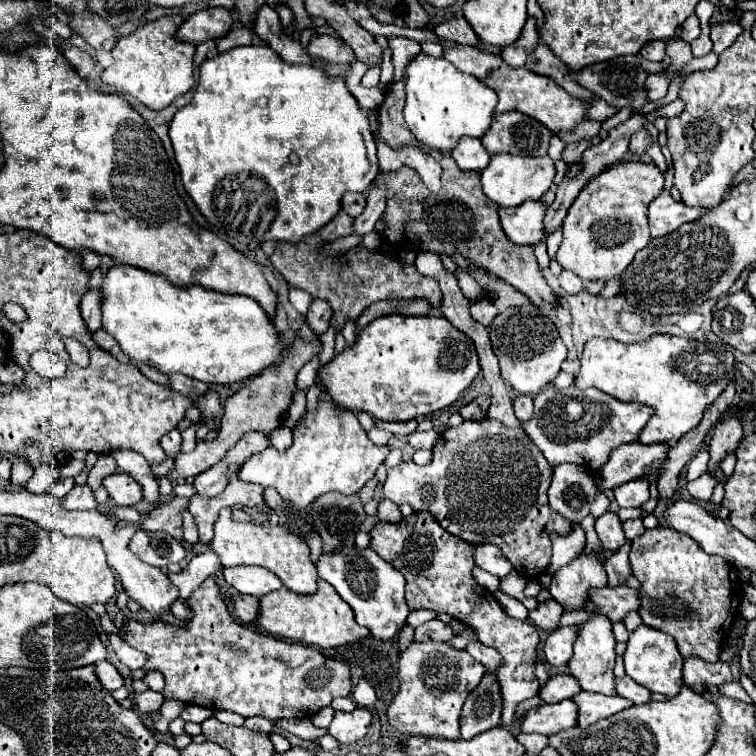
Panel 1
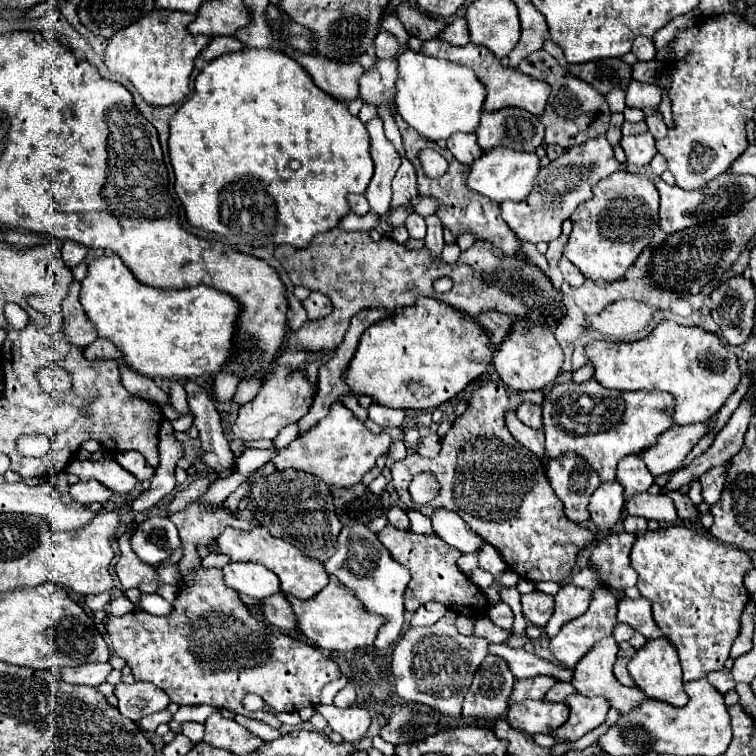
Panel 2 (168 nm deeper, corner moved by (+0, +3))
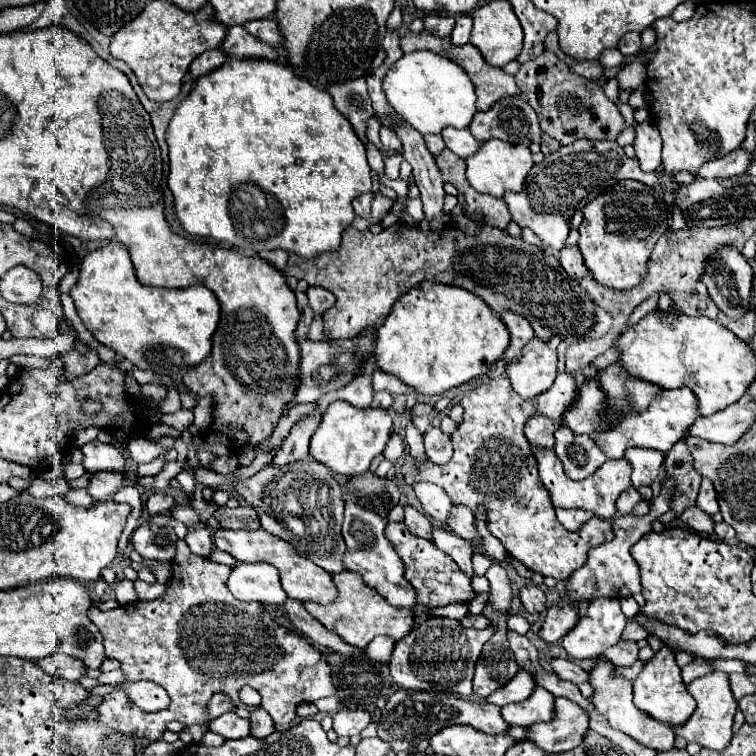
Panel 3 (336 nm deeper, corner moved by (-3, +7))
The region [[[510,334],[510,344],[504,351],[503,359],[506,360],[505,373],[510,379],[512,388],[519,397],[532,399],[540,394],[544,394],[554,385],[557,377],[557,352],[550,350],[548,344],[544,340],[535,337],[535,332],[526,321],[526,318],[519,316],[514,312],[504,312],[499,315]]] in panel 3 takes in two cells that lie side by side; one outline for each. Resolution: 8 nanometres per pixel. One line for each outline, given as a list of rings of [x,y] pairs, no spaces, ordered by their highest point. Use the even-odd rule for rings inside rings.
[[[504,312],[499,315],[504,325],[508,329],[510,334],[510,344],[506,351],[504,351],[503,359],[513,359],[521,355],[521,351],[524,346],[533,340],[535,332],[530,326],[530,323],[526,321],[526,318],[519,316],[514,312]]]
[[[534,337],[519,357],[507,359],[505,373],[519,397],[532,399],[544,394],[557,377],[557,352],[550,350],[544,340]]]

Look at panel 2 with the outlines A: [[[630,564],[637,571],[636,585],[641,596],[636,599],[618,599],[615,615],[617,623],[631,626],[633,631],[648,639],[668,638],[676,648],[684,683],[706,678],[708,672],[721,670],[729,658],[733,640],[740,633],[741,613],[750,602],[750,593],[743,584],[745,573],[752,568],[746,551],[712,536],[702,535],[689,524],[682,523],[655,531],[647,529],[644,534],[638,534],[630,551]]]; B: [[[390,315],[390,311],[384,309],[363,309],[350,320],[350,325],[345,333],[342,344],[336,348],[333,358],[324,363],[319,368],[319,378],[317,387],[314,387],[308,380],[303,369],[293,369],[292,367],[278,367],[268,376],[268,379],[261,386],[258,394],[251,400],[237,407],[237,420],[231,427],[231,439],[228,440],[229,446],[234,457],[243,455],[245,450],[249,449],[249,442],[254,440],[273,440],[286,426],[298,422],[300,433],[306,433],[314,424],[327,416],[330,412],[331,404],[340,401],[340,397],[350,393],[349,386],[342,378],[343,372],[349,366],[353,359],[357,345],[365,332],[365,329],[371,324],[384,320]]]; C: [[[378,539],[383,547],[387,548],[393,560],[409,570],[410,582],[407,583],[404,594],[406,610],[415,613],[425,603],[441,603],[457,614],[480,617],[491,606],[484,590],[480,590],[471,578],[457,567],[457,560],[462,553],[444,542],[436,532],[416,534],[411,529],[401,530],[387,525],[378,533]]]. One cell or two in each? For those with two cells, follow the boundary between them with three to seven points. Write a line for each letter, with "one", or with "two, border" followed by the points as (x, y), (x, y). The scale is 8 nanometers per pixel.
A: two, border (641, 596), (645, 597), (649, 602), (652, 619), (664, 636)
B: two, border (315, 387), (310, 408), (298, 421)
C: one

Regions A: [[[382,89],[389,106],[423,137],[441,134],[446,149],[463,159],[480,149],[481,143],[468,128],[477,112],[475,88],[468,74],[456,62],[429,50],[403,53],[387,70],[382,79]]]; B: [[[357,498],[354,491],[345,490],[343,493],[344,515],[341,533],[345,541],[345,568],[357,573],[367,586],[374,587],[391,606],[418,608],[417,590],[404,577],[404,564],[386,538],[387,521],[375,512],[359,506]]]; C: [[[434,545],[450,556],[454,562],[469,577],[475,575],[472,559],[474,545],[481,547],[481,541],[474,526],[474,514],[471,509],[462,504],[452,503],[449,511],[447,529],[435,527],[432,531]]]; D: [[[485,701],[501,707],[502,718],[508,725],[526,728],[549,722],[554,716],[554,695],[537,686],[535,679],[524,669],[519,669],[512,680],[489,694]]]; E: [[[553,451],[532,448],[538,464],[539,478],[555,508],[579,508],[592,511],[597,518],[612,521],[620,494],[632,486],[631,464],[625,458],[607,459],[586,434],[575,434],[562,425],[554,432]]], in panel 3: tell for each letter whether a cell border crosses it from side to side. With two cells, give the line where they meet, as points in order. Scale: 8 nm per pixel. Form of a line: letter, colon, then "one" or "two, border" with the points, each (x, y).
A: two, border (467, 128), (447, 126), (441, 133)
B: one
C: two, border (447, 529), (459, 536), (470, 542)
D: two, border (536, 685), (523, 701), (506, 703), (501, 707)
E: two, border (553, 451), (562, 466), (563, 473), (567, 477), (576, 480), (587, 477), (606, 458)

